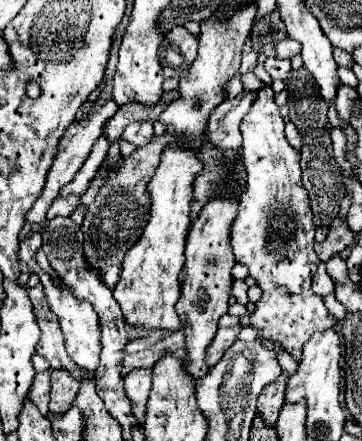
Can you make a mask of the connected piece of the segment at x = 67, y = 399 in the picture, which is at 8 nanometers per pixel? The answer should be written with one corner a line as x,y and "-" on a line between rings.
54,371
50,413
66,413
74,405
78,389
80,389
80,383
74,381
66,371

